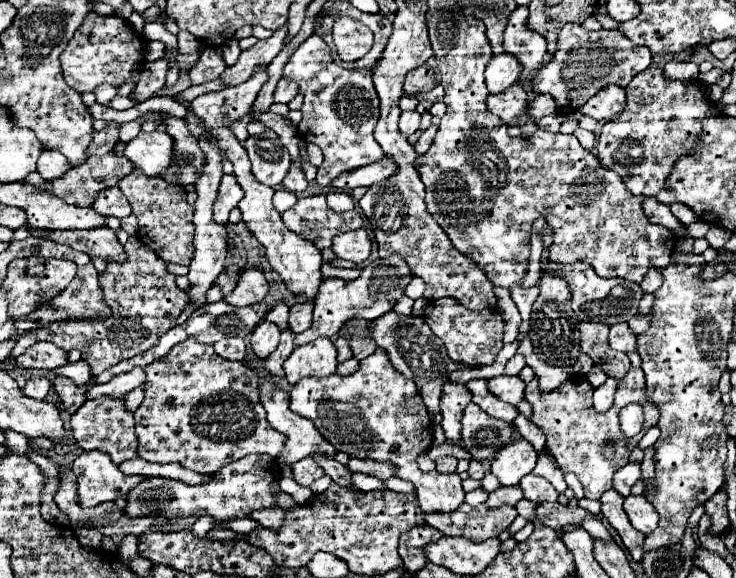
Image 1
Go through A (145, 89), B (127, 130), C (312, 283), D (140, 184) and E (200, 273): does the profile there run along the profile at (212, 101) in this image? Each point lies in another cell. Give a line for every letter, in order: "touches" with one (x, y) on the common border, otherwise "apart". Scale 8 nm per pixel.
A: apart
B: apart
C: touches (219, 126)
D: apart
E: touches (199, 117)

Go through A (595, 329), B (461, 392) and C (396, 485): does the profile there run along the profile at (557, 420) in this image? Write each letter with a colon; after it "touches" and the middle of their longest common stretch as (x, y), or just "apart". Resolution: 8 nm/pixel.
A: touches (626, 374)
B: apart
C: apart

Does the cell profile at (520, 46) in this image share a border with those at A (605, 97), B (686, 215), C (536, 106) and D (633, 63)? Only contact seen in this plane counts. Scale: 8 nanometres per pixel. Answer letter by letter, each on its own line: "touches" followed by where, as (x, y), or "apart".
A: apart
B: apart
C: apart
D: touches (539, 67)

